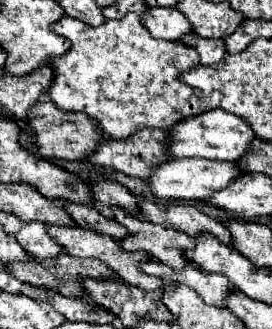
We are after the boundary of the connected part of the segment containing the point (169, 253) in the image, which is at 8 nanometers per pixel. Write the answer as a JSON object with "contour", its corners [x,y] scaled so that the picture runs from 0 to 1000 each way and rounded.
{"contour":[[[445,626],[415,632],[415,669],[467,693],[467,717],[438,729],[452,760],[526,760],[563,790],[599,796],[643,821],[673,815],[688,784],[673,778],[680,760],[710,754],[710,723],[680,705],[599,693],[555,675],[526,675],[482,650],[467,650]]]}

